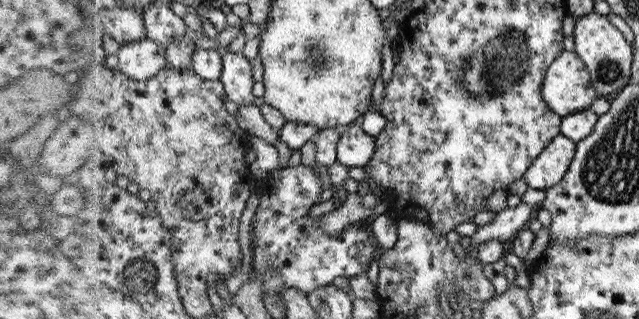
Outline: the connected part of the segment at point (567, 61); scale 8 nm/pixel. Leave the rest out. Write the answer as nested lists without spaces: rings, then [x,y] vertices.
[[[561,52],[555,65],[547,68],[547,85],[542,85],[542,93],[547,93],[554,113],[565,115],[583,112],[599,97],[591,85],[590,73],[582,58],[575,52]]]

